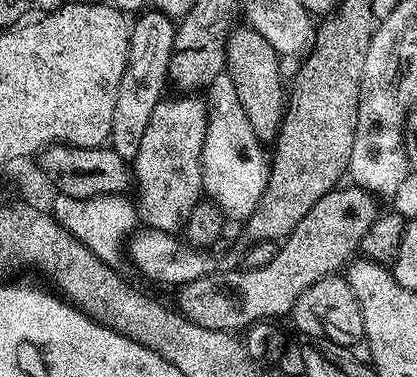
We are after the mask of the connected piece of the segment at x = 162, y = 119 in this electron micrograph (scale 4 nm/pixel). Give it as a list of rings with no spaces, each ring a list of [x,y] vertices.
[[[174,94],[171,98],[163,98],[156,110],[152,110],[152,118],[148,122],[148,130],[144,130],[144,138],[140,141],[140,150],[136,154],[136,158],[132,162],[132,176],[136,181],[136,188],[138,184],[138,200],[136,199],[137,215],[140,217],[141,223],[150,230],[162,231],[169,234],[174,234],[179,231],[185,225],[186,221],[190,218],[190,212],[197,206],[197,204],[203,199],[204,189],[202,187],[202,147],[206,141],[206,121],[208,119],[208,104],[205,99],[202,100],[201,95],[198,94]]]

